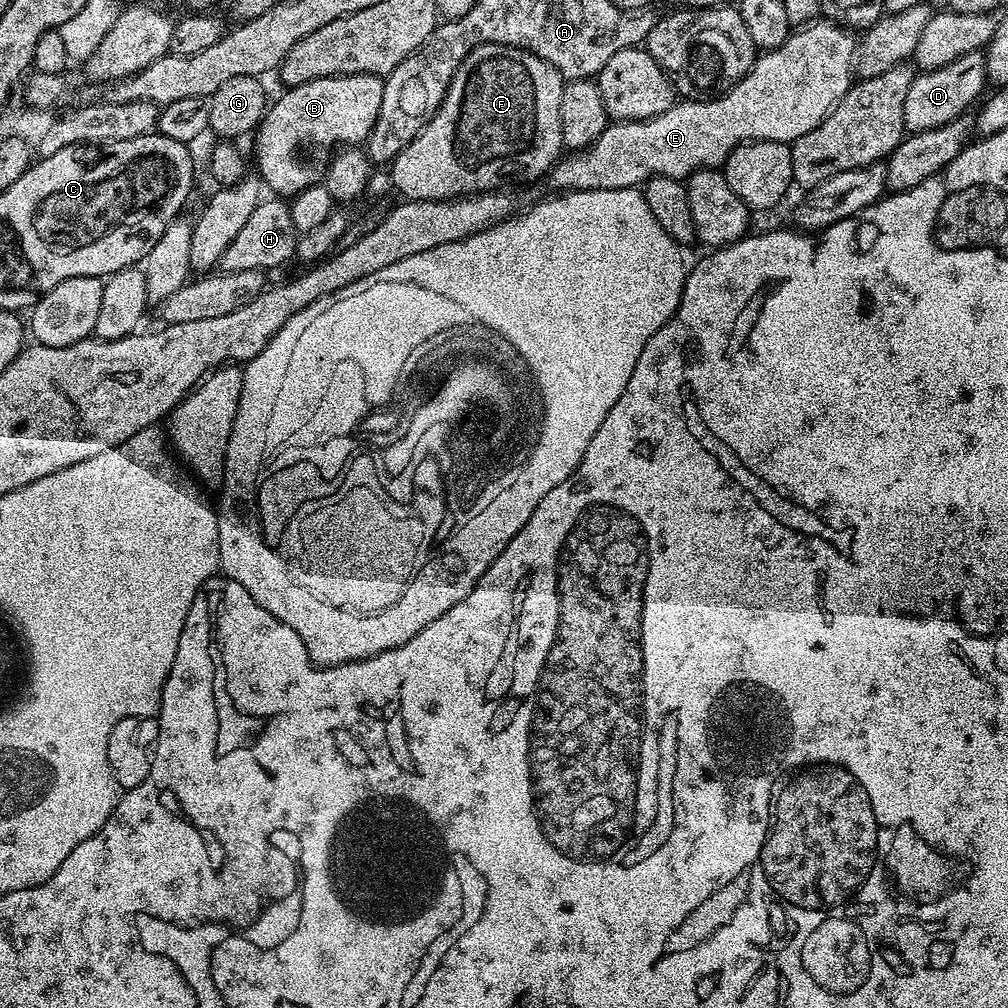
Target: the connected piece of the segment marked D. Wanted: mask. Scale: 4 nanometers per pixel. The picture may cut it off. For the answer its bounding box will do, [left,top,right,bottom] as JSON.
[905,51,988,133]

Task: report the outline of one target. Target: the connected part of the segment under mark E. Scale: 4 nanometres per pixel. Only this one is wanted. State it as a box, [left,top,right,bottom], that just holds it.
[546,18,858,194]

